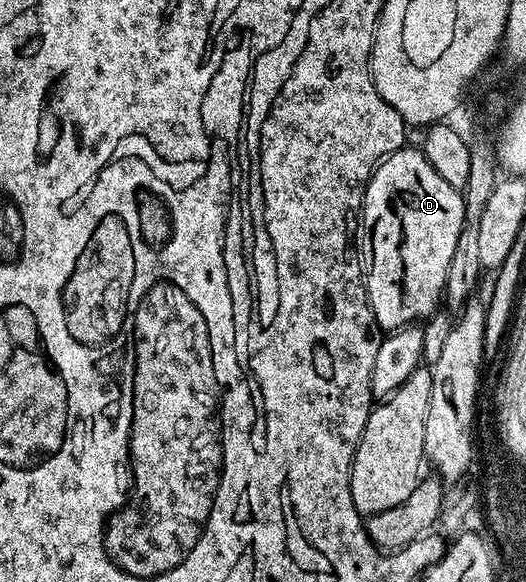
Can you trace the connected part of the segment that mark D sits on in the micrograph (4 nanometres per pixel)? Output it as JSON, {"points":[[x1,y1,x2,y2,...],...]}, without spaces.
{"points":[[405,145,377,165,376,172,372,174,372,179,368,183,368,188,364,194,362,214,358,219,358,243,360,239,360,251,362,254,368,255,368,271,366,267,366,278,362,284,364,292,368,295,368,304,378,321,381,332,391,333,399,330,401,327,419,324,438,311,442,300,445,298,444,286,446,285,447,274,450,270,451,257,454,255,459,234,462,232,463,217,463,194,454,185,450,185,450,181,442,181,442,177,438,177,438,173,434,173,434,165,430,165,430,161,426,161,423,150,416,148,415,151,411,145]]}

